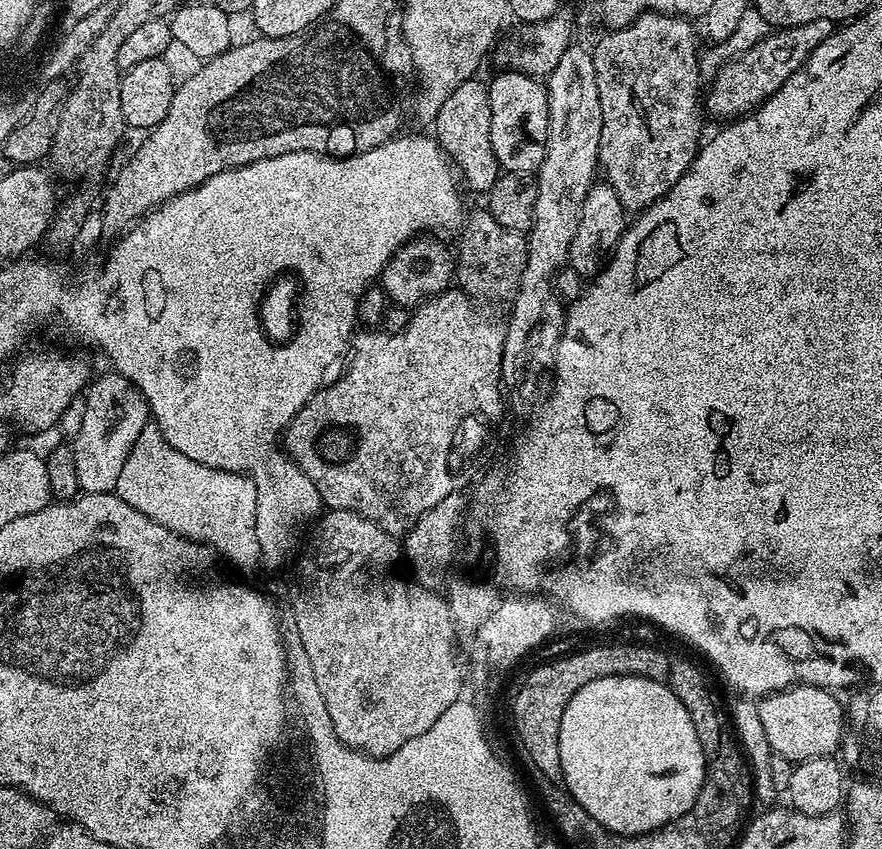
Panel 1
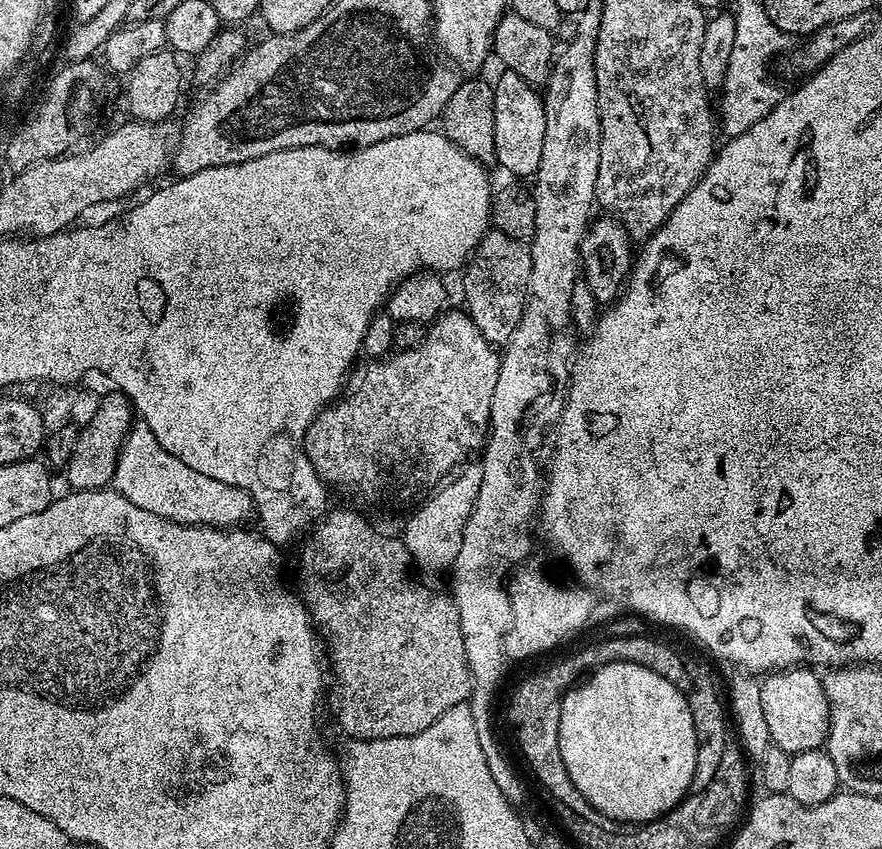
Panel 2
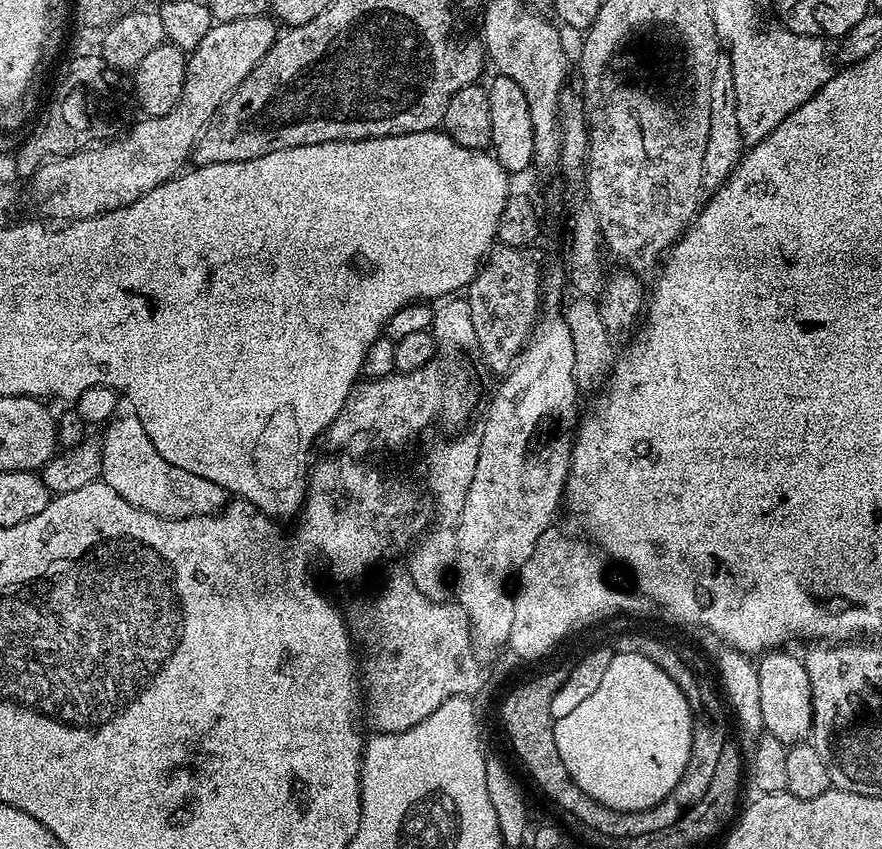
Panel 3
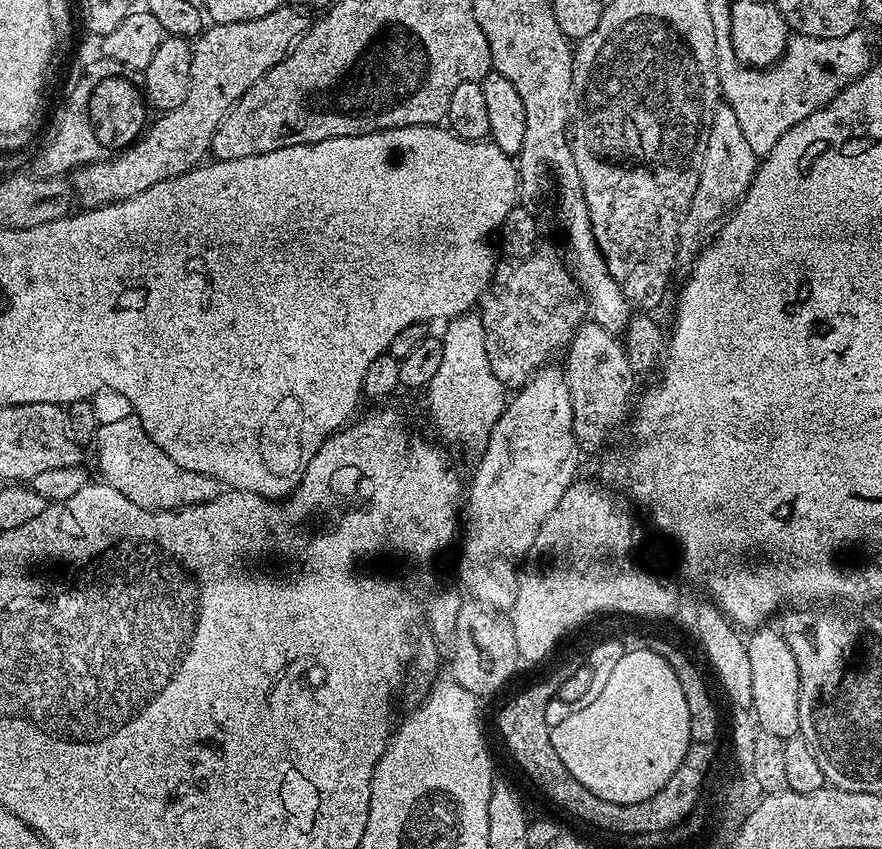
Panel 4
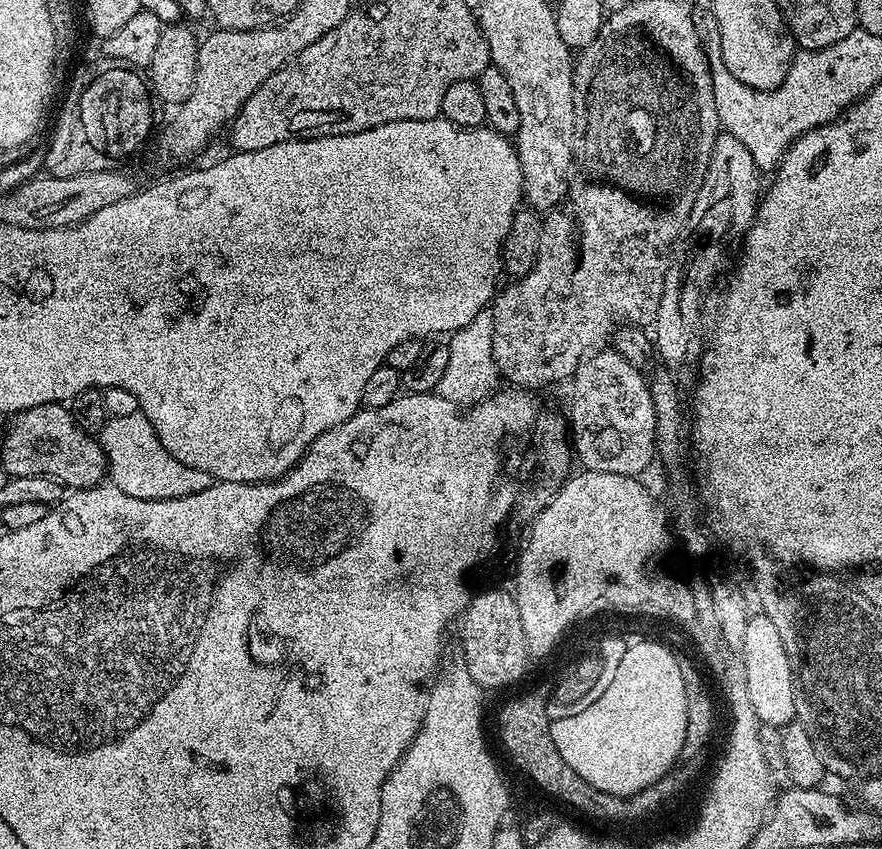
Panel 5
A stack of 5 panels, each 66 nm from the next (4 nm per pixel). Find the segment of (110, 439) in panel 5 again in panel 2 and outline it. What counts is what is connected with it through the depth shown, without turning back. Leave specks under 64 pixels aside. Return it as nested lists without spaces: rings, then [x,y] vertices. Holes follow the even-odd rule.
[[[142,422],[133,423],[120,449],[120,457],[116,460],[115,491],[121,492],[134,506],[142,506],[142,510],[150,510],[150,514],[158,514],[164,520],[172,520],[176,524],[199,524],[221,530],[231,530],[245,523],[244,519],[254,512],[250,494],[238,486],[226,486],[226,482],[218,482],[218,478],[206,478],[206,474],[198,474],[198,470],[190,470],[186,462],[178,462],[174,454],[162,450],[158,446],[158,438]]]

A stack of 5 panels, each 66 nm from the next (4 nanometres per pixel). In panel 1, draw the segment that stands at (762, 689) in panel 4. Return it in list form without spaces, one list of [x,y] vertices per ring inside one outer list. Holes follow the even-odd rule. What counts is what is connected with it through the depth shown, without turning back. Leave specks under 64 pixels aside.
[[[795,684],[781,692],[759,697],[756,709],[766,738],[777,757],[799,762],[832,756],[841,747],[844,736],[844,708],[835,691],[809,684]]]

